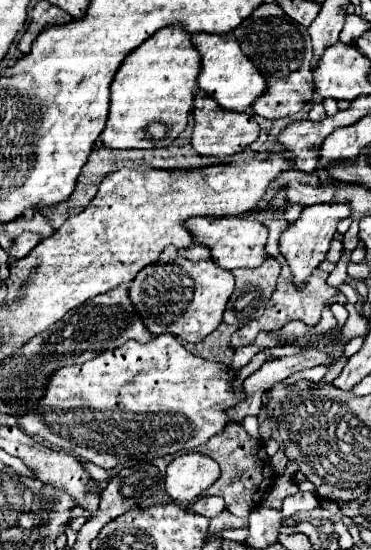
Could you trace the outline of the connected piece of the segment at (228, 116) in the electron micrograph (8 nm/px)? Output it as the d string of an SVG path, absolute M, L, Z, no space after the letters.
M222 107L216 109L194 109L194 131L192 131L192 147L198 155L208 157L230 157L246 149L250 143L258 139L260 127L254 121L252 115L236 113L236 111L224 111Z

